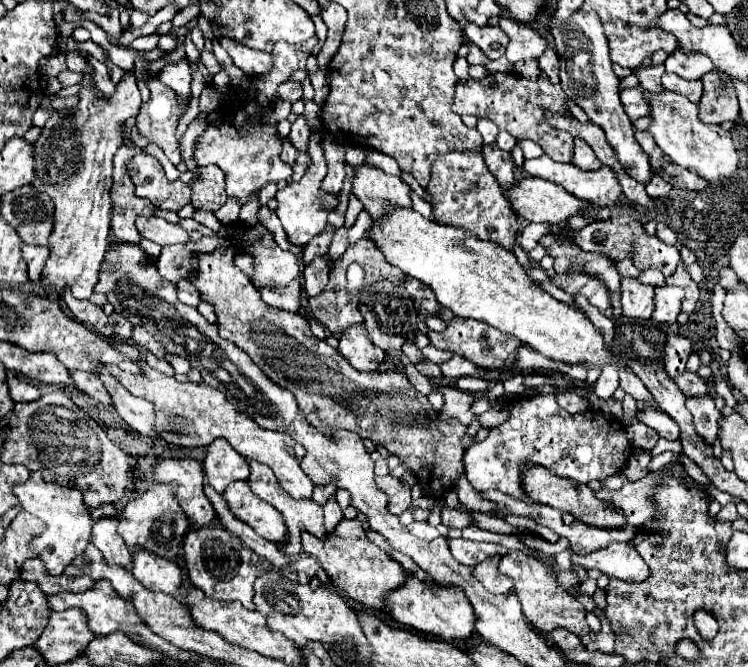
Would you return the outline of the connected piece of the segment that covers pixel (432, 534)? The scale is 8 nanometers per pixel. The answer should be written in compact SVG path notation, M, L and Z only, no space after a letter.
M413 521L411 525L407 526L407 529L411 529L411 533L423 541L433 541L435 537L439 537L439 531L433 529L427 521Z

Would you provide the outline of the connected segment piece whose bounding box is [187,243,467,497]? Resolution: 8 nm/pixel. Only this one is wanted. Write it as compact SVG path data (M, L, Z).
M223 243L213 253L197 251L191 255L197 261L197 267L187 273L187 281L197 287L201 301L213 305L217 315L219 335L223 339L231 339L239 349L243 349L271 381L289 389L295 395L299 409L305 413L307 421L313 427L317 427L325 435L329 435L335 429L347 429L357 433L361 439L371 439L375 445L387 447L389 453L397 453L401 461L407 463L407 469L411 469L419 477L425 495L433 495L433 497L443 495L447 487L455 483L459 473L463 473L461 459L465 449L461 447L461 437L465 435L467 427L455 419L451 421L439 419L437 411L427 407L427 397L411 387L405 373L397 373L397 371L361 373L355 367L351 367L351 363L347 363L347 359L343 359L339 351L329 347L327 341L317 339L311 333L309 323L301 315L267 307L263 299L259 299L259 291L255 291L255 285L235 267L233 255L235 249L231 243Z

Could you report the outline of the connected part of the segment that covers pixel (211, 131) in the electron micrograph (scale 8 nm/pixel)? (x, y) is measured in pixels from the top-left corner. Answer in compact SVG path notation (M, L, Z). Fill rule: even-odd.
M311 37L309 41L303 41L299 45L289 45L279 41L271 51L271 59L273 59L271 71L263 75L253 75L253 77L245 75L249 81L247 91L239 91L233 85L225 89L227 107L221 111L221 125L219 127L207 125L205 135L199 139L196 146L195 159L199 161L199 165L213 163L223 169L223 173L227 175L229 199L237 199L241 205L245 205L247 201L255 199L257 197L255 193L259 193L267 183L283 185L287 179L291 179L291 167L283 165L283 161L279 159L285 137L277 133L277 123L263 123L263 119L265 119L265 113L277 103L275 91L279 83L285 83L293 71L305 69L305 63L309 55L313 55L313 49L317 43L319 43L317 37ZM251 99L253 103L247 103Z

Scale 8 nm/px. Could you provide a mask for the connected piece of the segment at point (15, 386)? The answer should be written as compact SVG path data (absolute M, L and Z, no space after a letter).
M13 371L7 373L7 383L9 383L9 389L11 389L11 399L13 401L35 401L35 399L41 397L39 389L31 381L21 379Z

